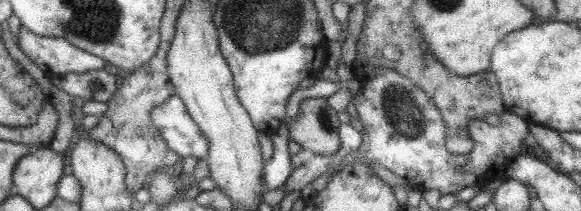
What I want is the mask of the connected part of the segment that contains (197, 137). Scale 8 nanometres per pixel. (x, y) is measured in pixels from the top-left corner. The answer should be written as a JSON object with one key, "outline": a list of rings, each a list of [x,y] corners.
{"outline":[[[175,94],[167,97],[163,103],[151,109],[149,116],[169,150],[181,158],[195,156],[197,159],[205,159],[207,157],[209,143],[191,117],[187,115],[187,109],[180,97]]]}

